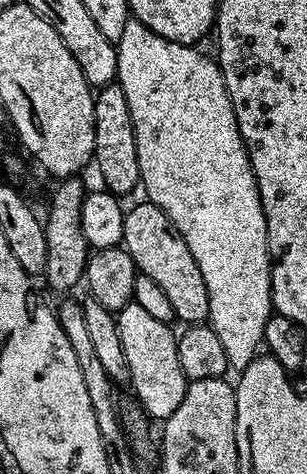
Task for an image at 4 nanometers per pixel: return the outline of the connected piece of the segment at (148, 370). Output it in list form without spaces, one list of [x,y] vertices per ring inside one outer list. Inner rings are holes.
[[[134,304],[123,307],[116,319],[119,339],[123,339],[123,355],[127,355],[127,367],[131,367],[131,390],[142,405],[144,416],[163,423],[179,408],[179,403],[183,403],[187,384],[179,367],[178,334],[172,333],[174,330],[170,326],[159,323],[159,319],[153,318],[148,311],[143,311],[143,307]]]

